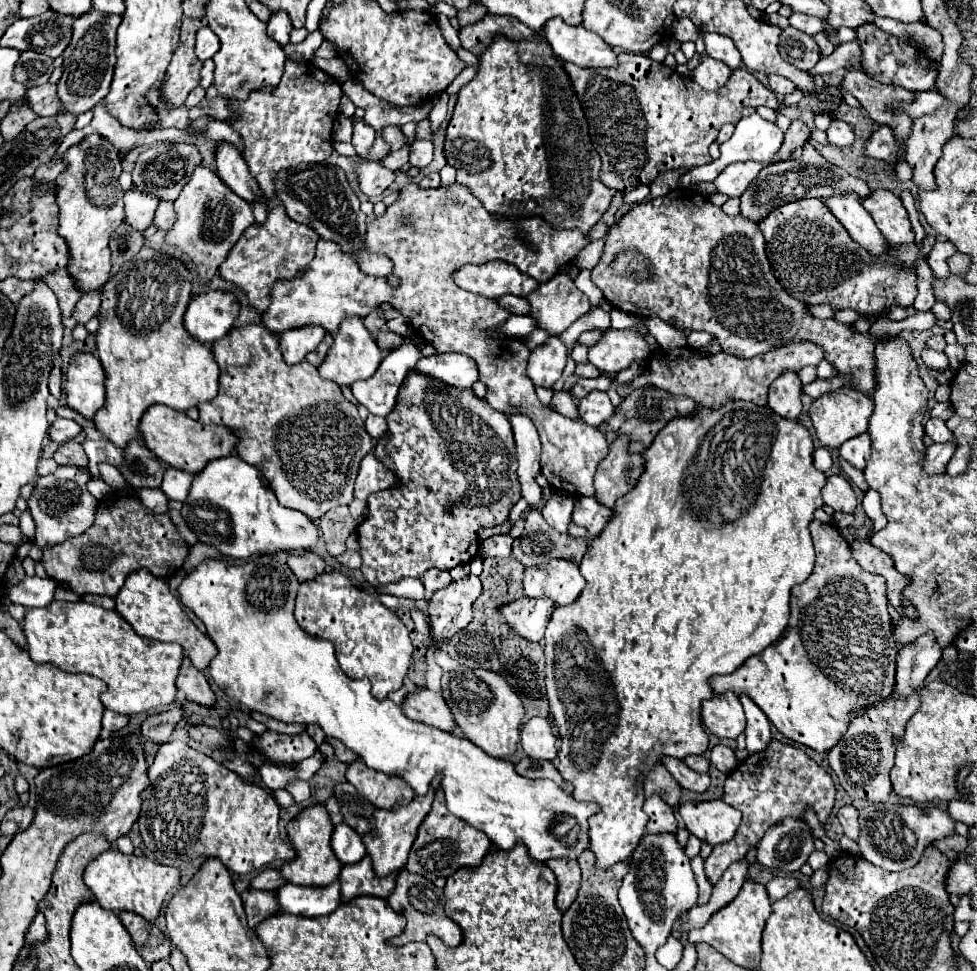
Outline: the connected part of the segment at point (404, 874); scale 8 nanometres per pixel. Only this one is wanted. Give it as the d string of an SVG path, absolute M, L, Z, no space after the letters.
M400 870L398 880L396 880L396 888L388 898L388 904L408 920L406 930L400 936L388 940L390 946L404 946L408 942L422 942L422 940L426 940L428 934L436 934L448 946L460 946L462 944L460 926L444 914L444 892L440 888L436 888L434 882L430 882L428 878L424 878L420 874L412 874L408 870Z

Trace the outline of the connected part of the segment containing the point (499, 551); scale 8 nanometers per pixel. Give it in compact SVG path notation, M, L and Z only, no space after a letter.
M504 534L504 536L492 536L488 540L482 540L480 544L480 556L488 558L488 556L508 556L512 552L512 536Z

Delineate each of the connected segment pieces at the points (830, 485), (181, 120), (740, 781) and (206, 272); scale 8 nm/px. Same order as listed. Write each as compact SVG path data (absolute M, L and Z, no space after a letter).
M830 476L828 478L828 482L822 490L822 498L836 512L854 512L854 508L858 504L850 482L842 476Z
M166 108L160 110L162 114L162 126L164 128L178 128L178 130L188 130L190 128L190 116L188 116L188 110L186 108L174 108L174 112L166 112Z
M772 740L766 750L750 754L734 772L728 774L724 782L722 800L742 812L742 824L734 840L730 840L730 844L720 844L718 848L714 848L708 860L704 862L708 880L716 884L722 878L724 870L732 862L742 860L750 848L756 848L764 832L774 824L782 822L784 818L804 820L804 810L808 806L812 806L812 810L820 818L820 824L826 824L834 808L834 794L836 790L830 774L824 768L820 768L812 758L808 758L802 750L790 744Z
M200 164L194 168L188 184L182 188L180 196L174 200L178 220L166 232L166 242L184 250L198 266L200 278L212 278L220 264L226 260L232 246L238 242L242 232L254 224L252 208L236 196L214 170Z

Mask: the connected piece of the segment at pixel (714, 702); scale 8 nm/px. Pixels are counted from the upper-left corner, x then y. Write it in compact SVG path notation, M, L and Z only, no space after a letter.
M718 694L702 704L704 726L720 738L738 738L746 728L746 716L736 694Z

